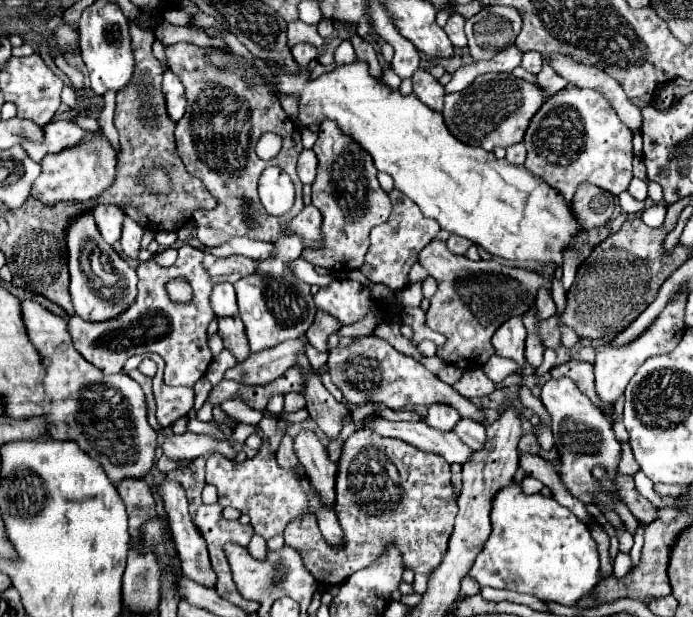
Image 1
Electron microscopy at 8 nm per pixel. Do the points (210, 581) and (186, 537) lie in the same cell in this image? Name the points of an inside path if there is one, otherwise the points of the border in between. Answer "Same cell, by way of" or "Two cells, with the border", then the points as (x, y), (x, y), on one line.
Same cell, by way of (204, 556)

